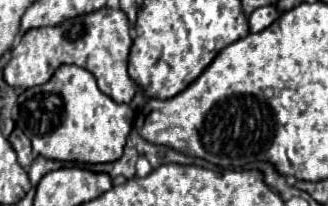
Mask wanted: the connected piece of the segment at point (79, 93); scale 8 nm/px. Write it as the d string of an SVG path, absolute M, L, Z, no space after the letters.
M61 65L45 85L25 89L17 99L17 107L17 127L31 139L37 155L89 165L121 159L135 117L129 105L115 103L101 93L95 77L77 65Z

